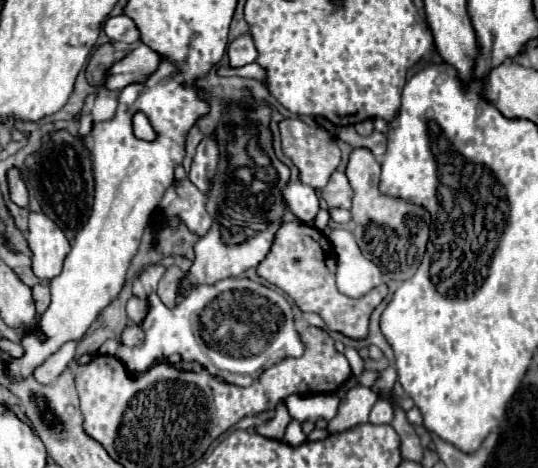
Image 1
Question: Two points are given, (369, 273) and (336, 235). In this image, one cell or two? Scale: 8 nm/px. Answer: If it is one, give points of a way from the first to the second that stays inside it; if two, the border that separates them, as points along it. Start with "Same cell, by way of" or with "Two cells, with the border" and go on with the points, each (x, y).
Same cell, by way of (353, 252)

